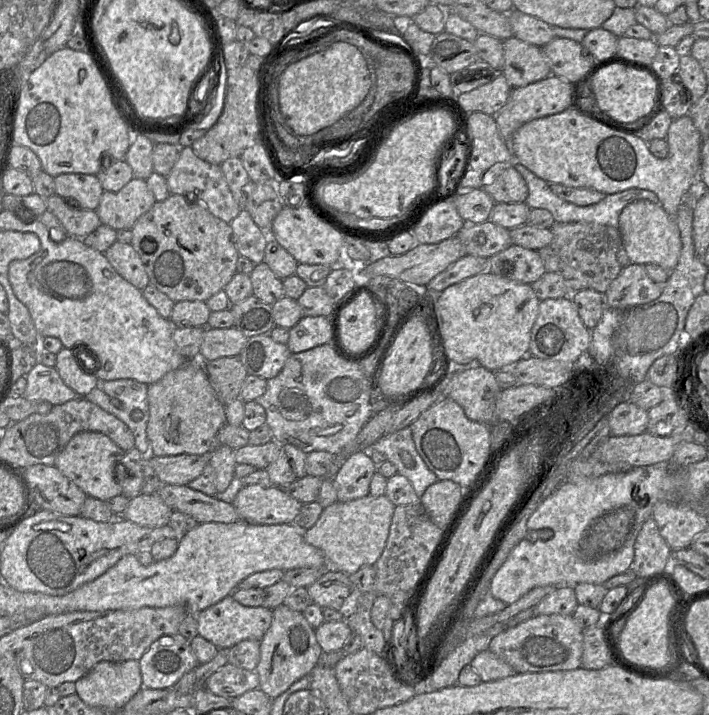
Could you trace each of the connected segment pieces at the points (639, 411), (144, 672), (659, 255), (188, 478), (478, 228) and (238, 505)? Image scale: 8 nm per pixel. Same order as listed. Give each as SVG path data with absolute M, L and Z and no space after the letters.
M624 400L608 414L608 420L613 436L639 435L647 430L648 410Z
M179 633L154 641L139 659L142 688L173 687L180 678L199 665L190 642Z
M636 200L624 207L619 219L618 229L622 247L634 264L657 264L671 272L677 265L681 252L680 231L675 218L669 216L661 205L648 200Z
M181 454L163 457L148 455L147 462L164 485L188 485L201 475L209 463L209 455Z
M488 220L477 224L464 224L457 236L467 255L489 258L512 244L509 229Z
M245 485L231 503L240 520L250 524L293 524L302 503L278 486Z

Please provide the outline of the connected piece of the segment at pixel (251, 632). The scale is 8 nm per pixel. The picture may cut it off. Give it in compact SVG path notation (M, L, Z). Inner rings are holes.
M228 595L216 604L198 612L195 617L198 624L198 635L214 644L218 649L230 649L243 640L260 641L271 625L273 612L263 606L244 606Z

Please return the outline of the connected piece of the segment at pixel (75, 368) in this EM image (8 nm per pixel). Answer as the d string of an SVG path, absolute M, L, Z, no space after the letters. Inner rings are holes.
M63 347L56 354L55 368L63 382L78 396L84 397L99 385L99 378L98 380L89 380L89 375L92 374L85 371L75 357L74 351L78 350Z

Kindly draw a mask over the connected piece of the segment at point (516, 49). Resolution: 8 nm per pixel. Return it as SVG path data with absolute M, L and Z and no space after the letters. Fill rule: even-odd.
M513 36L503 41L503 50L504 65L501 73L512 88L527 86L552 74L542 47Z

